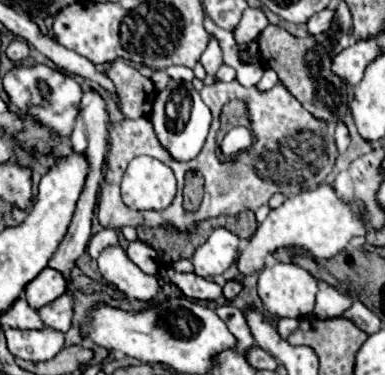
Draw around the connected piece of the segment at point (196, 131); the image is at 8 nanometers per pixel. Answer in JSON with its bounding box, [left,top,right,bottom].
[149,80,211,162]

